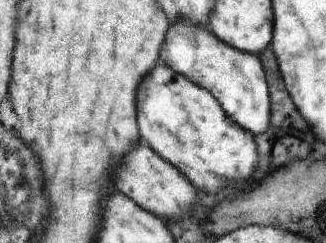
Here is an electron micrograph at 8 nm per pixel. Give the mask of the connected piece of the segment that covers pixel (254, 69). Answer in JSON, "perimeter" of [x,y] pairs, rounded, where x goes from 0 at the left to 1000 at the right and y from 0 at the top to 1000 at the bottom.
{"perimeter":[[[546,78],[518,115],[491,214],[491,251],[653,383],[693,473],[730,498],[745,531],[798,551],[822,527],[831,457],[825,362],[810,276],[788,226],[712,198],[632,111]]]}

